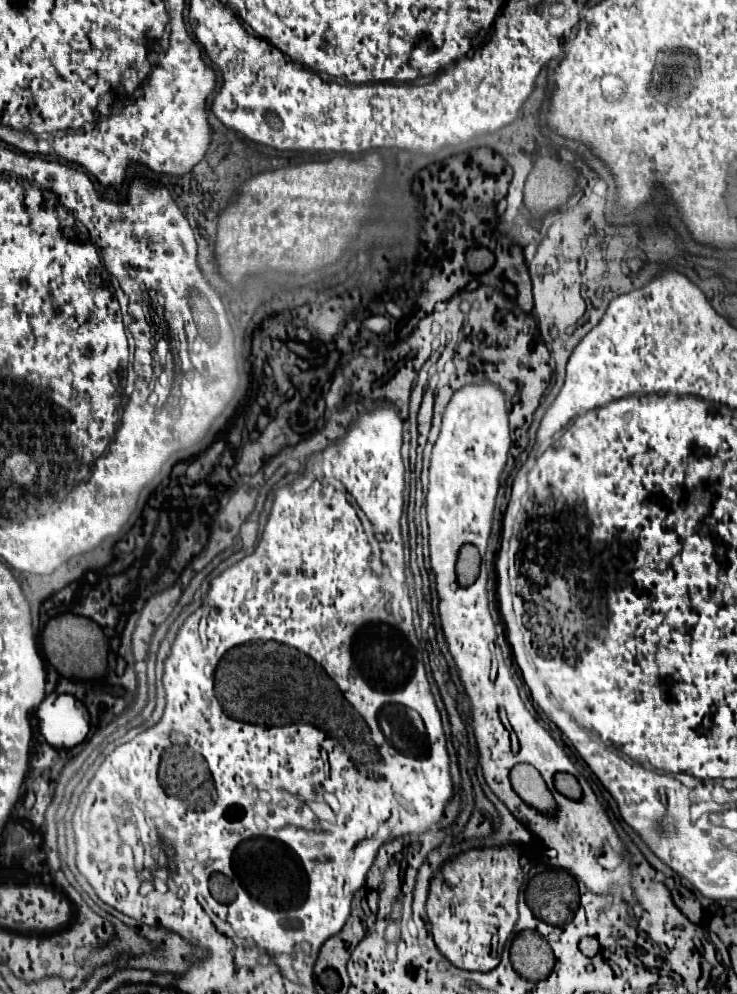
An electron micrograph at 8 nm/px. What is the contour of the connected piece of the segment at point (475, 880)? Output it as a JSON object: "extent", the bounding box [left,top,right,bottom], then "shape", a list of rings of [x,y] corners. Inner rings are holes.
{"extent":[426,846,524,972],"shape":[[[510,846],[464,852],[434,874],[426,912],[434,942],[448,962],[478,972],[490,972],[500,964],[502,946],[512,936],[518,920],[518,888],[524,876],[524,868],[518,868]]]}

